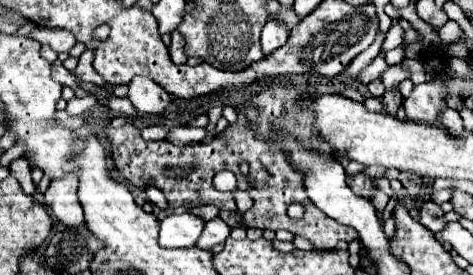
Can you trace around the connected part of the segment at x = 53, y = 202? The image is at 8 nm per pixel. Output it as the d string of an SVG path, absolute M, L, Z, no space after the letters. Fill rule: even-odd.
M68 175L60 181L52 181L44 193L44 201L56 219L66 227L84 225L84 213L76 197L76 177Z

